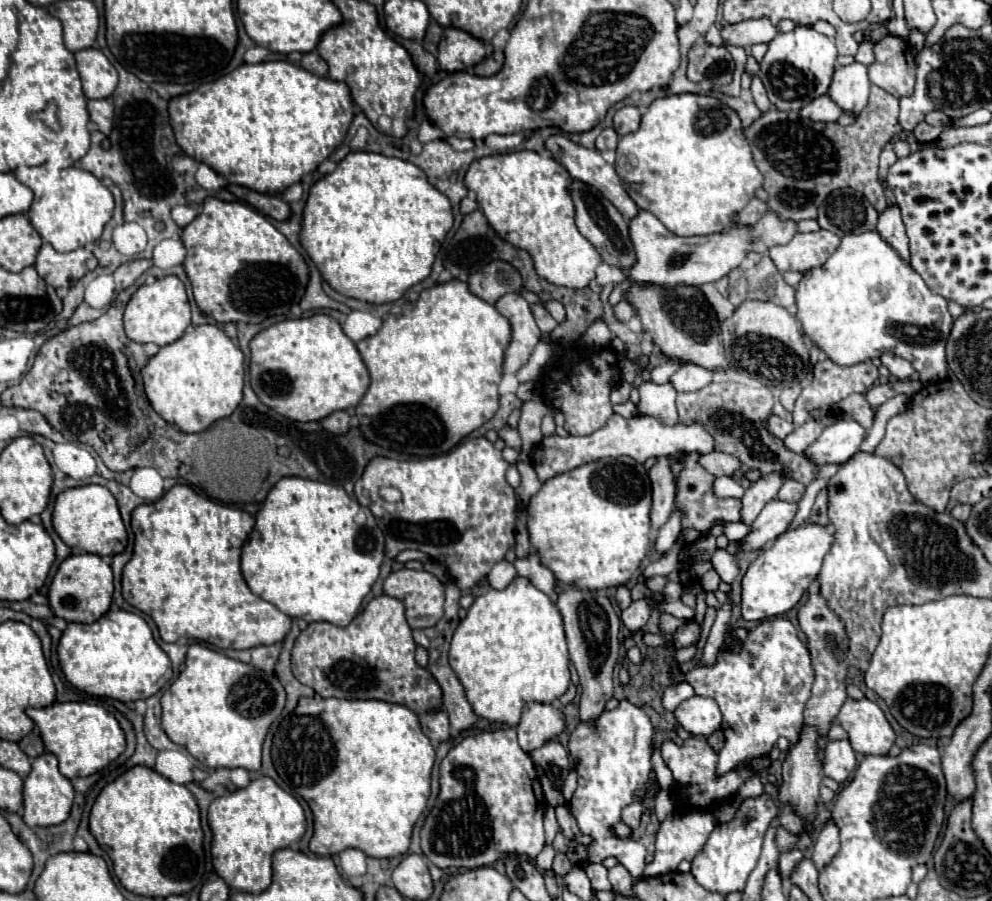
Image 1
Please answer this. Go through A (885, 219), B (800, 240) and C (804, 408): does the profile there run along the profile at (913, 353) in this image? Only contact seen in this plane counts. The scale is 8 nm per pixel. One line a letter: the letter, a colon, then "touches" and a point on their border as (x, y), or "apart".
A: touches (891, 247)
B: touches (825, 260)
C: touches (847, 365)

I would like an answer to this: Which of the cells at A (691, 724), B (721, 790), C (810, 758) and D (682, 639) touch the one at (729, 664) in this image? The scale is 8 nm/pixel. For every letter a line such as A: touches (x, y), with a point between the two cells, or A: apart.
A: touches (716, 704)
B: touches (716, 767)
C: touches (799, 736)
D: apart

